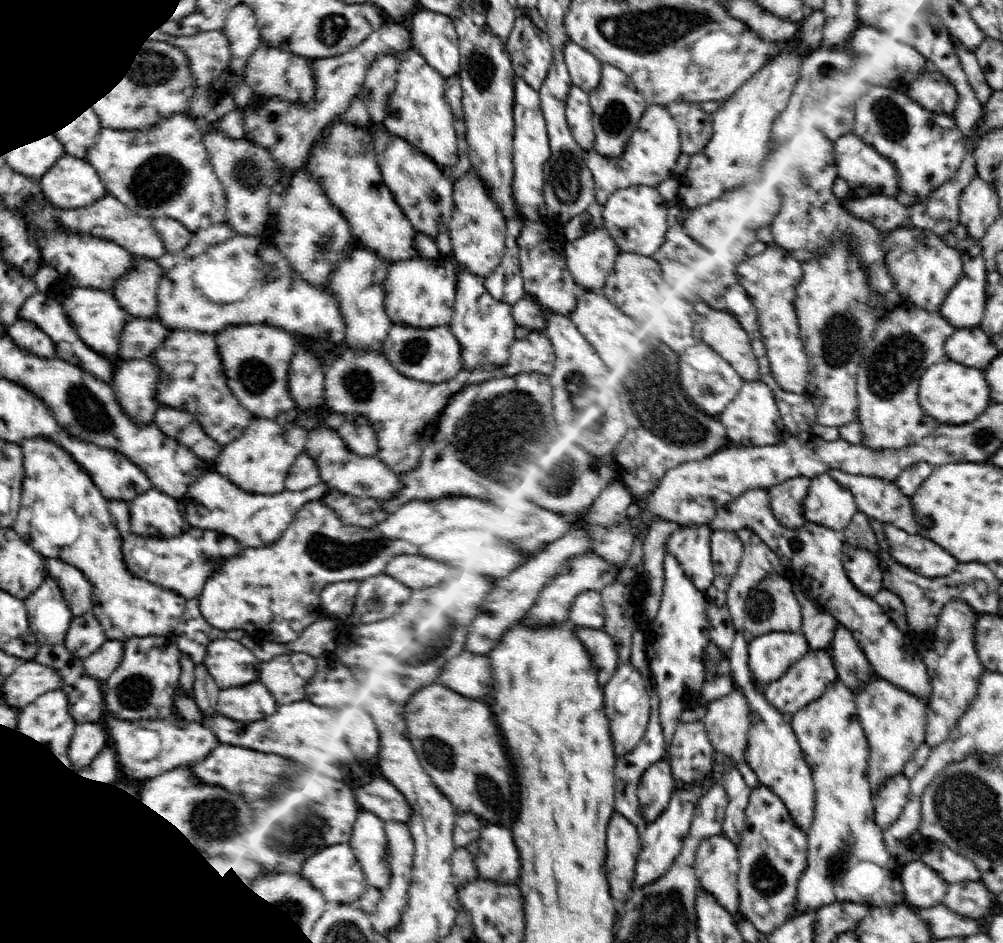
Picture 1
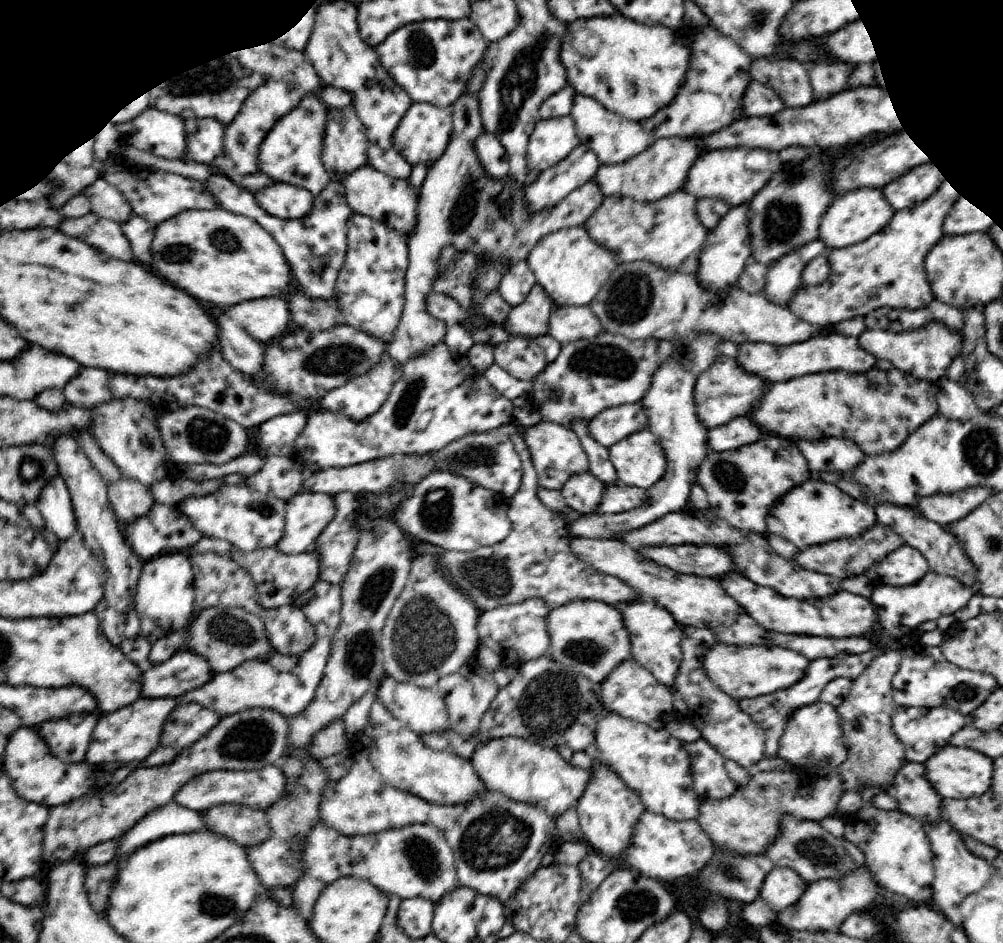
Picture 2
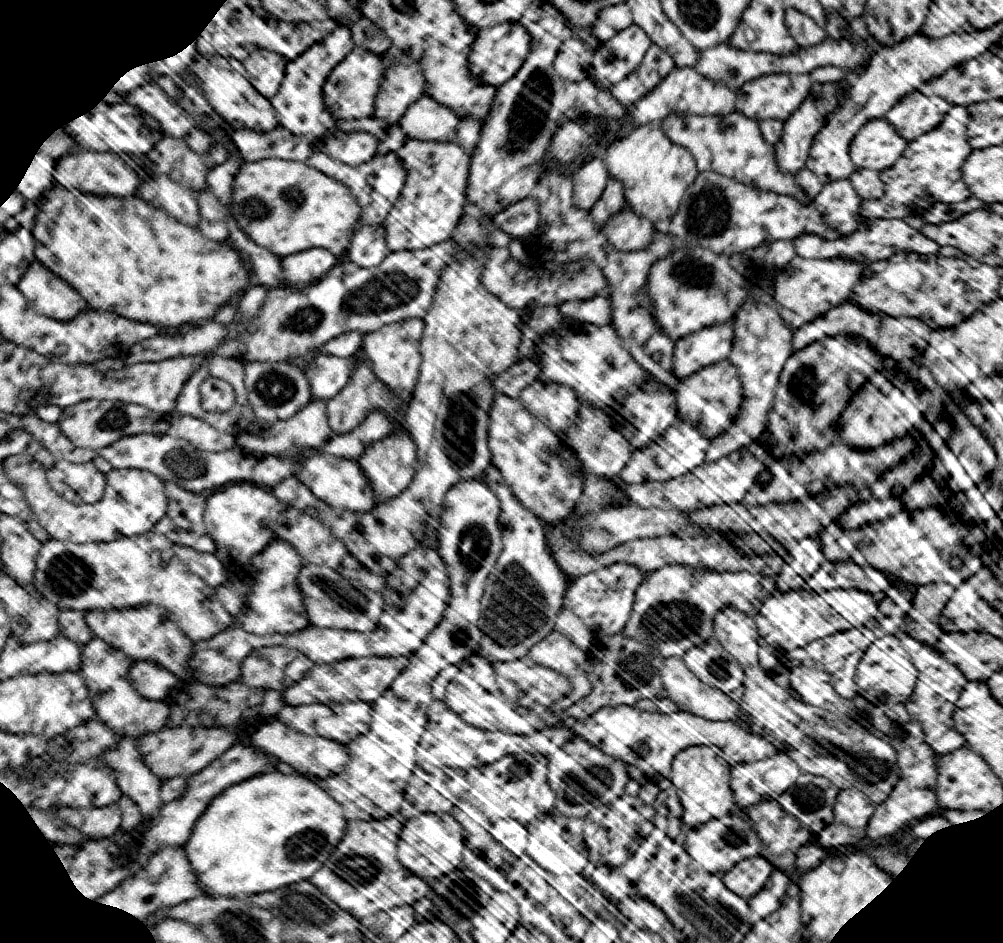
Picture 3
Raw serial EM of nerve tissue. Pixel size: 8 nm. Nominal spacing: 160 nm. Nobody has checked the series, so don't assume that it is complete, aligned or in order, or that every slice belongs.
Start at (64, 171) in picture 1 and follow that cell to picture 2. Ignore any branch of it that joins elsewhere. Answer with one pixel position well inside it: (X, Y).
(854, 217)

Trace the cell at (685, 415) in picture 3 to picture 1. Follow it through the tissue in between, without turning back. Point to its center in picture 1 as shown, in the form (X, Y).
(417, 292)

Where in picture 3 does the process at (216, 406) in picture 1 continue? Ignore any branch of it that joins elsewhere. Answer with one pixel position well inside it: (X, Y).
(737, 147)

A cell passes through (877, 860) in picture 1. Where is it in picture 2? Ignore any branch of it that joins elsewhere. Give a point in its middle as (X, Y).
(50, 653)

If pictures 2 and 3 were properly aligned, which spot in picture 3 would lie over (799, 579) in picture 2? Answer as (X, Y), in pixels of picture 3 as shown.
(859, 505)

